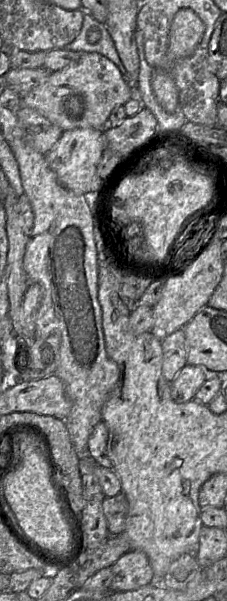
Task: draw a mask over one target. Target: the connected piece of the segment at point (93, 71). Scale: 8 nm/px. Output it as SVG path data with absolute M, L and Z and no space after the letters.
M85 52L75 63L51 72L43 83L27 92L22 99L22 108L36 110L63 131L77 128L103 130L112 110L124 106L133 96L130 83L111 60L97 52Z

